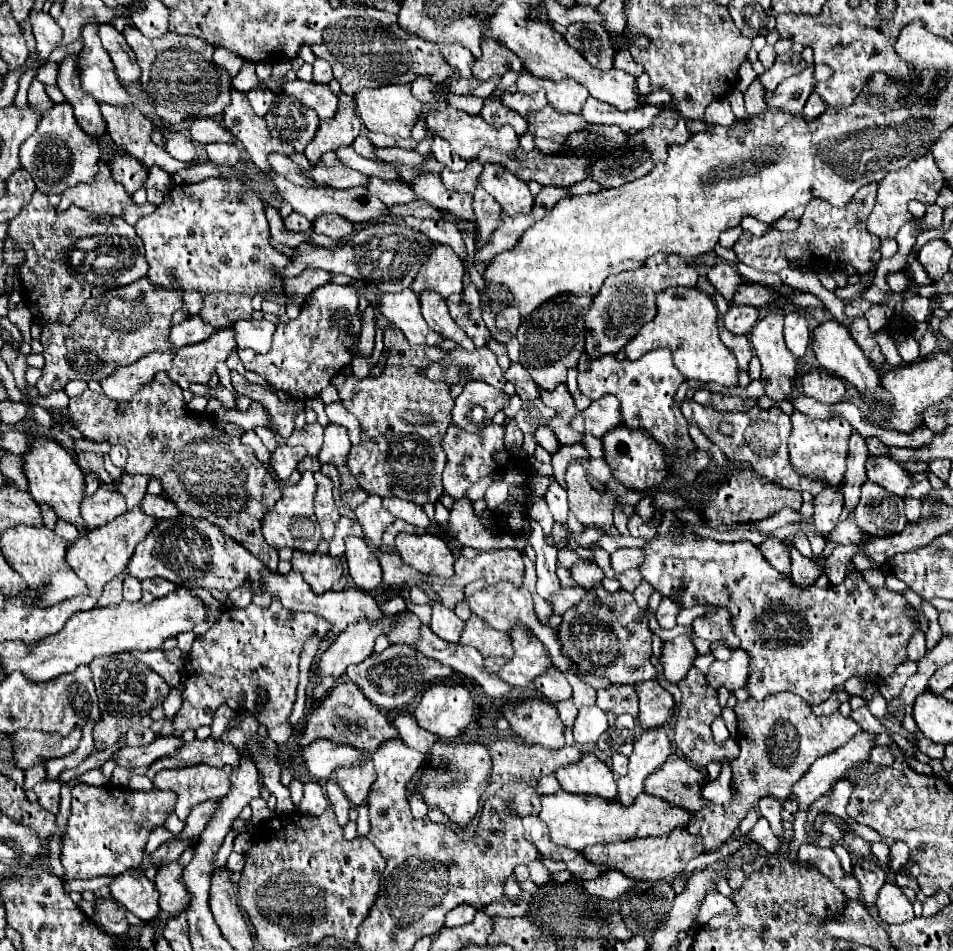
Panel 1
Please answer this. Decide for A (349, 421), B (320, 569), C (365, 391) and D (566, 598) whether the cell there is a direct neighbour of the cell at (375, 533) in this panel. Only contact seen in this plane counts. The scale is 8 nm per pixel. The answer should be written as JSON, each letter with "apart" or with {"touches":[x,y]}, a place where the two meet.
{"A":"apart","B":"apart","C":{"touches":[376,495]},"D":"apart"}

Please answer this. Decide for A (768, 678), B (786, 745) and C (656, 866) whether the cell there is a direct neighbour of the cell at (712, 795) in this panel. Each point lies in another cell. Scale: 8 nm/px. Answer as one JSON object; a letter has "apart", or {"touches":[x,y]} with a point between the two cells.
{"A":"apart","B":{"touches":[730,791]},"C":"apart"}

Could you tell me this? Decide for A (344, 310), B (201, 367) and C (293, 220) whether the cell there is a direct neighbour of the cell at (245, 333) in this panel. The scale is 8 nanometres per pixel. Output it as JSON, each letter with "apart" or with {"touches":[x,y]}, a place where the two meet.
{"A":{"touches":[271,343]},"B":{"touches":[234,337]},"C":"apart"}

